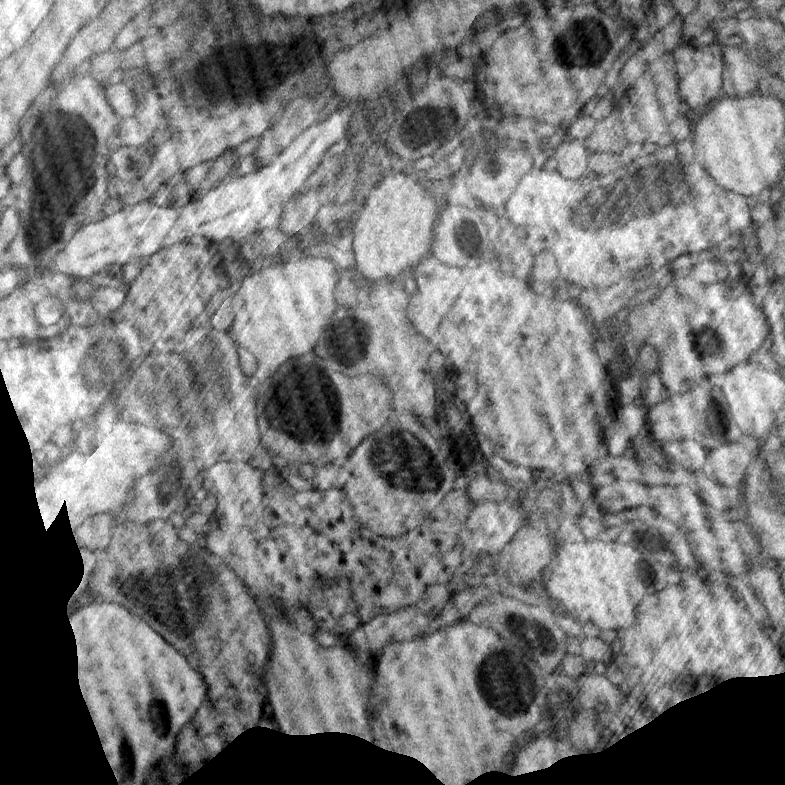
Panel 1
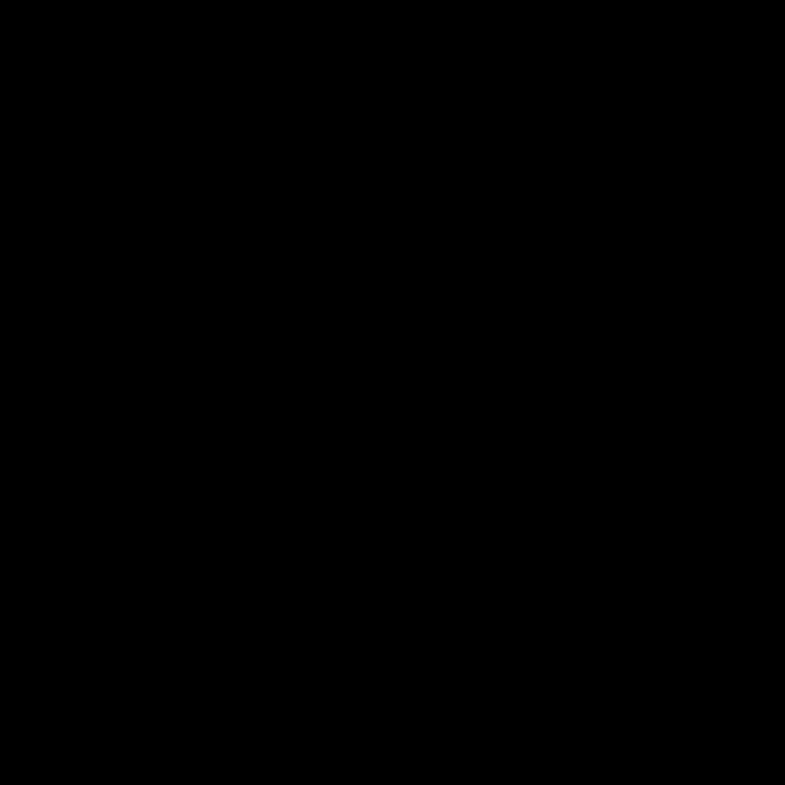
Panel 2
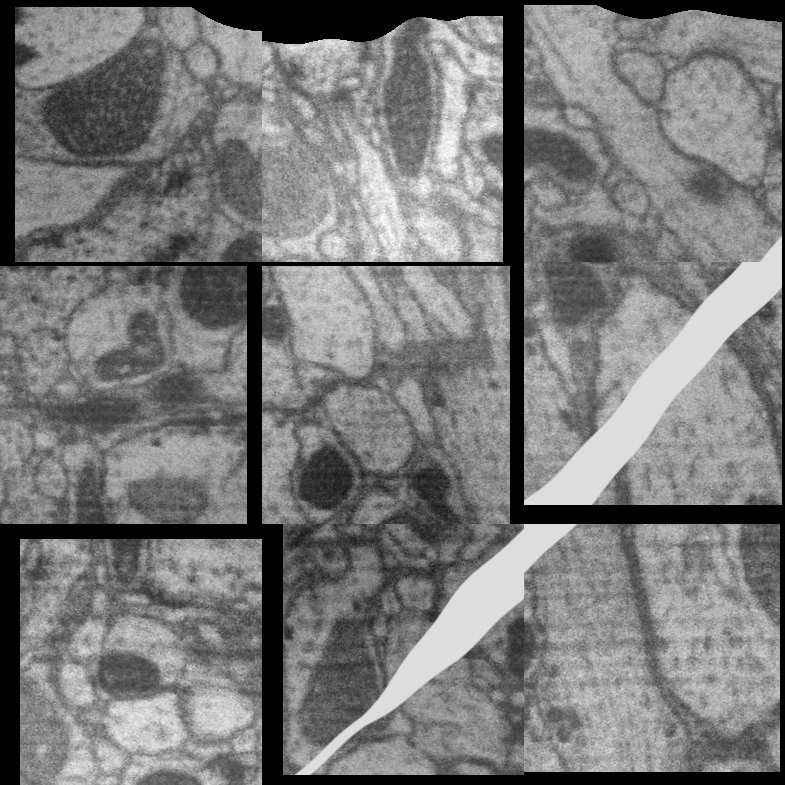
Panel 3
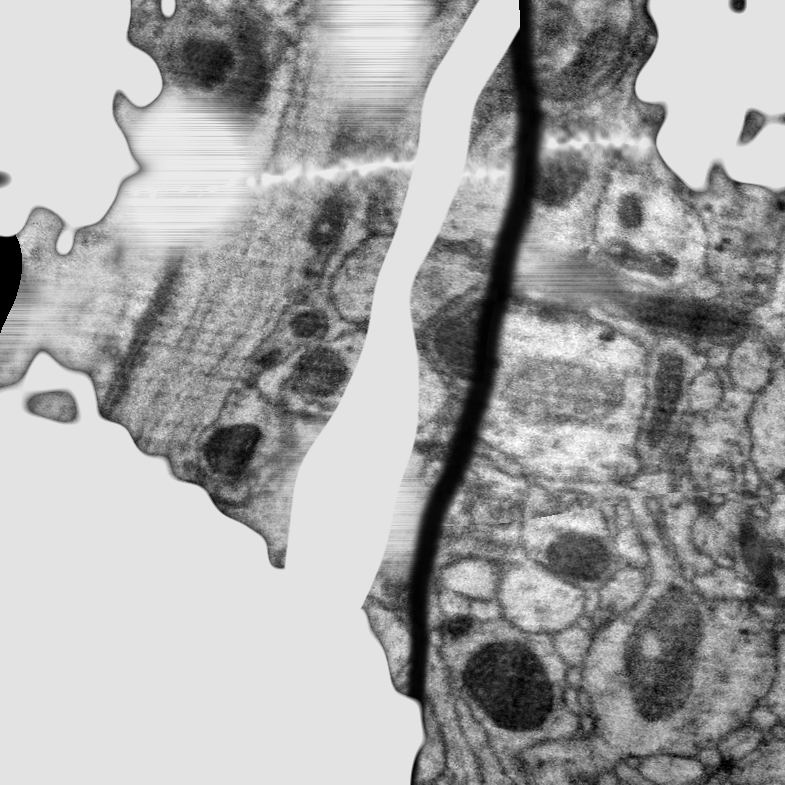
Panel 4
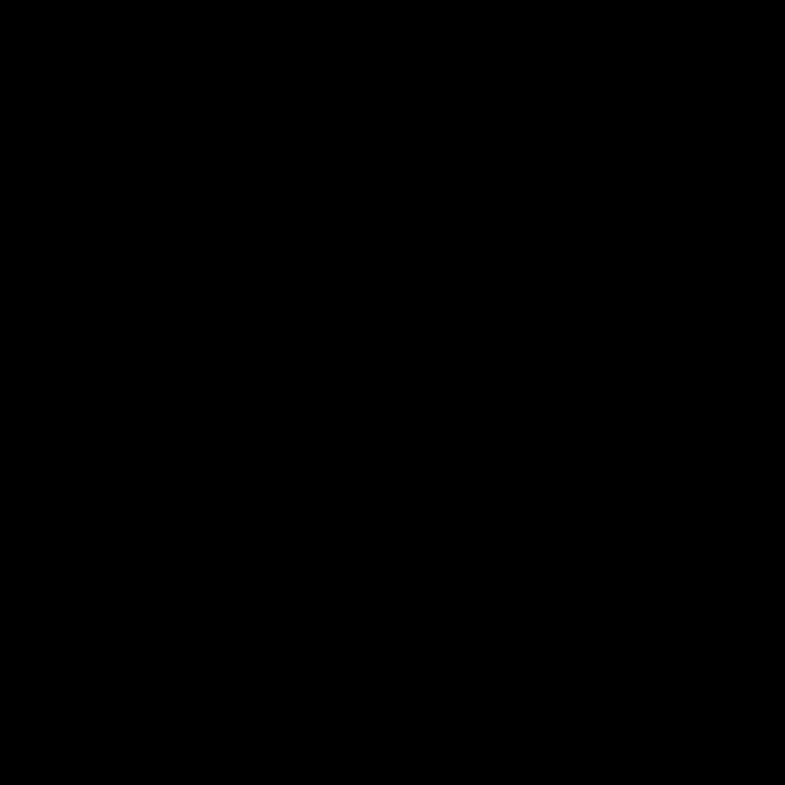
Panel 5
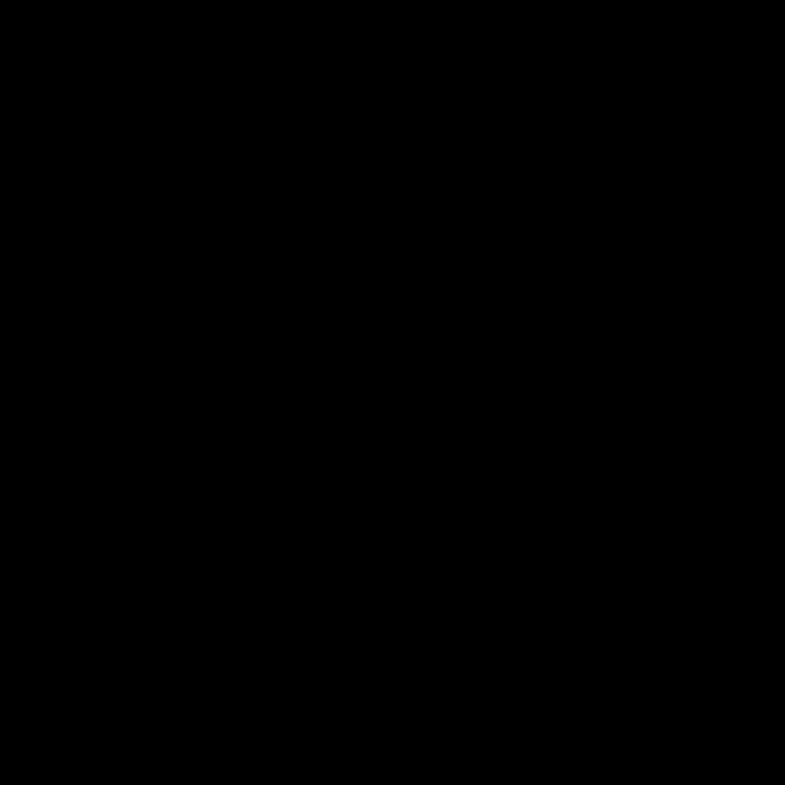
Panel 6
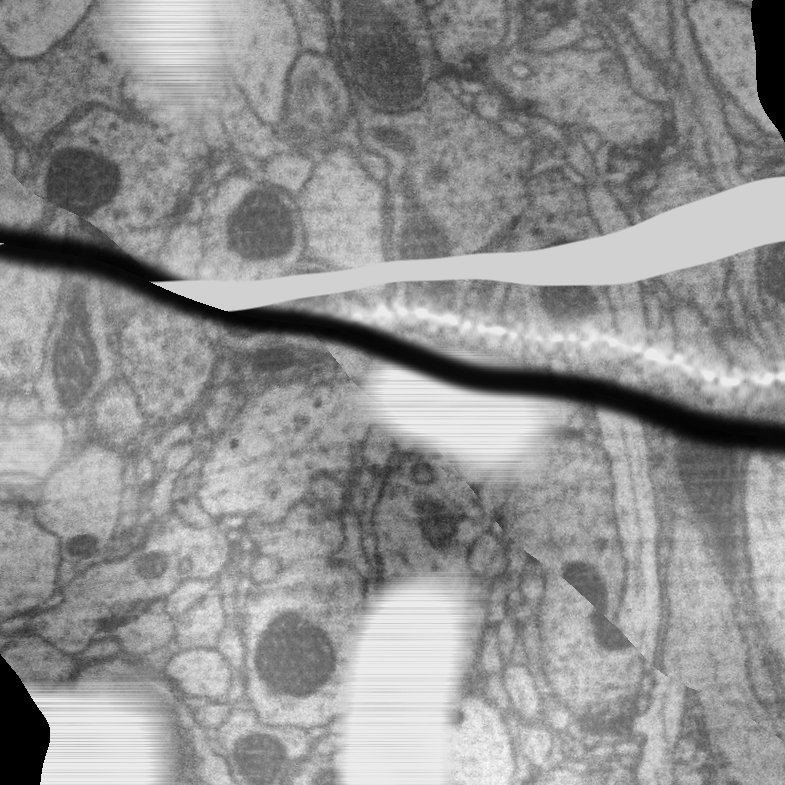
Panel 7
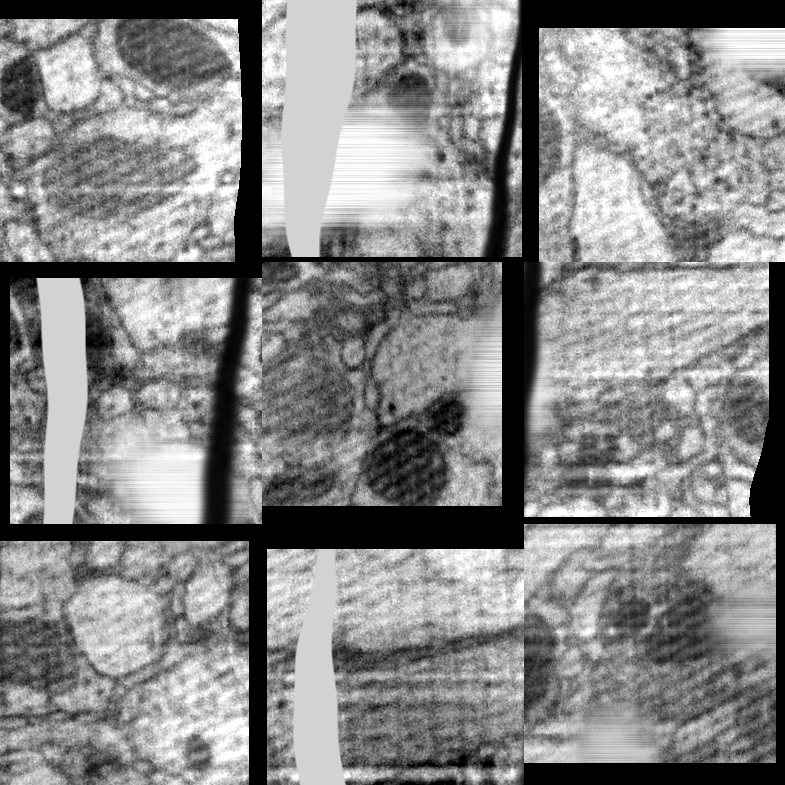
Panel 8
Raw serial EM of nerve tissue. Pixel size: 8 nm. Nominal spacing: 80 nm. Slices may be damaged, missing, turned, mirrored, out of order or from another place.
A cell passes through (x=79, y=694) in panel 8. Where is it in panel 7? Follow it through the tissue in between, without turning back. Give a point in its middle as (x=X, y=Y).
(x=424, y=534)

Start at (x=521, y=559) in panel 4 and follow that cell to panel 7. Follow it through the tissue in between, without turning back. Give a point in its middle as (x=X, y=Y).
(x=196, y=672)

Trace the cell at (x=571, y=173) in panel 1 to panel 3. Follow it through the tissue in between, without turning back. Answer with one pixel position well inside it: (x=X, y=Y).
(x=415, y=592)

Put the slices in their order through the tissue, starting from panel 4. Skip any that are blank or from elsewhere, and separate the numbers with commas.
4, 3, 8, 1, 7

